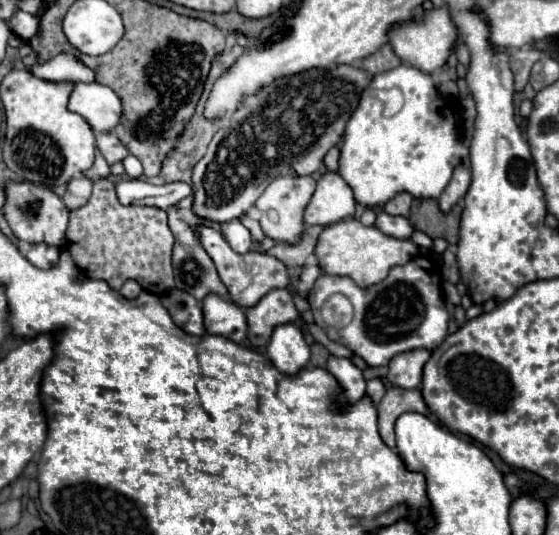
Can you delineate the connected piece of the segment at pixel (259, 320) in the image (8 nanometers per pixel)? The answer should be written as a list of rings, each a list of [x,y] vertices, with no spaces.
[[[271,289],[255,307],[245,309],[249,341],[253,347],[265,347],[275,325],[297,321],[297,309],[287,289]]]

